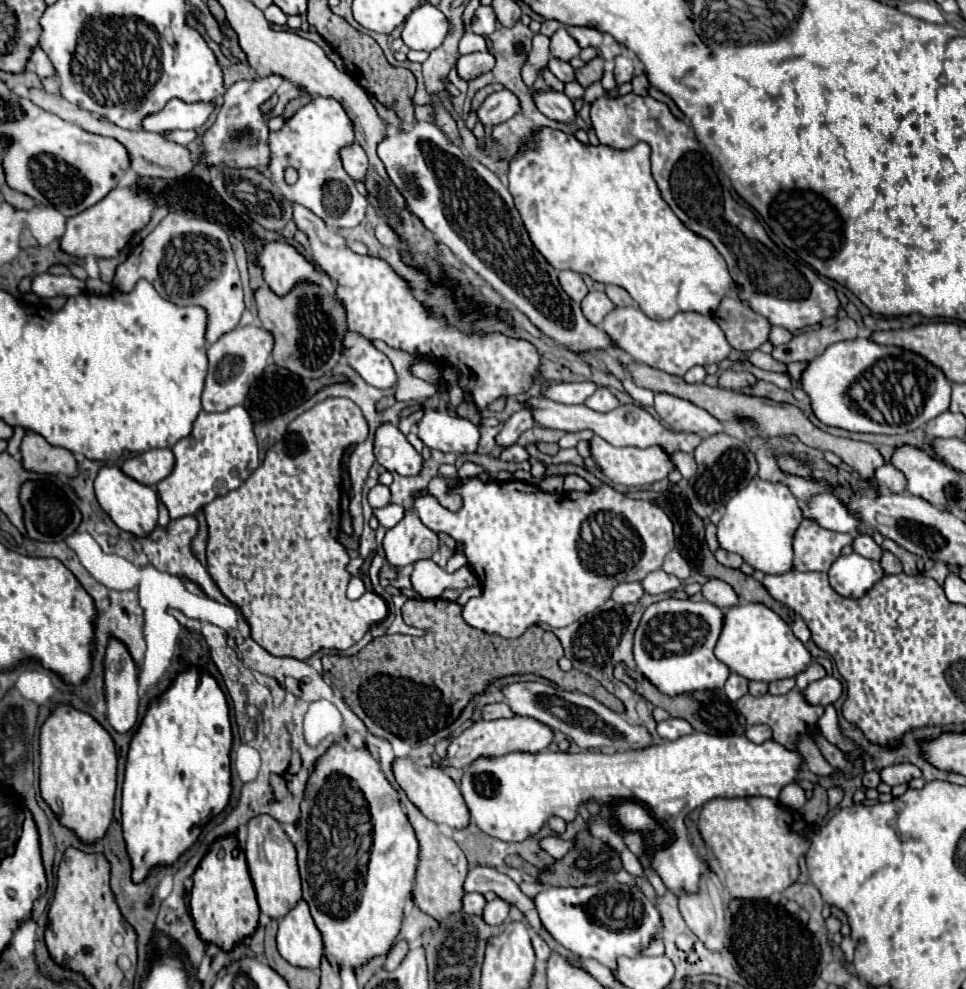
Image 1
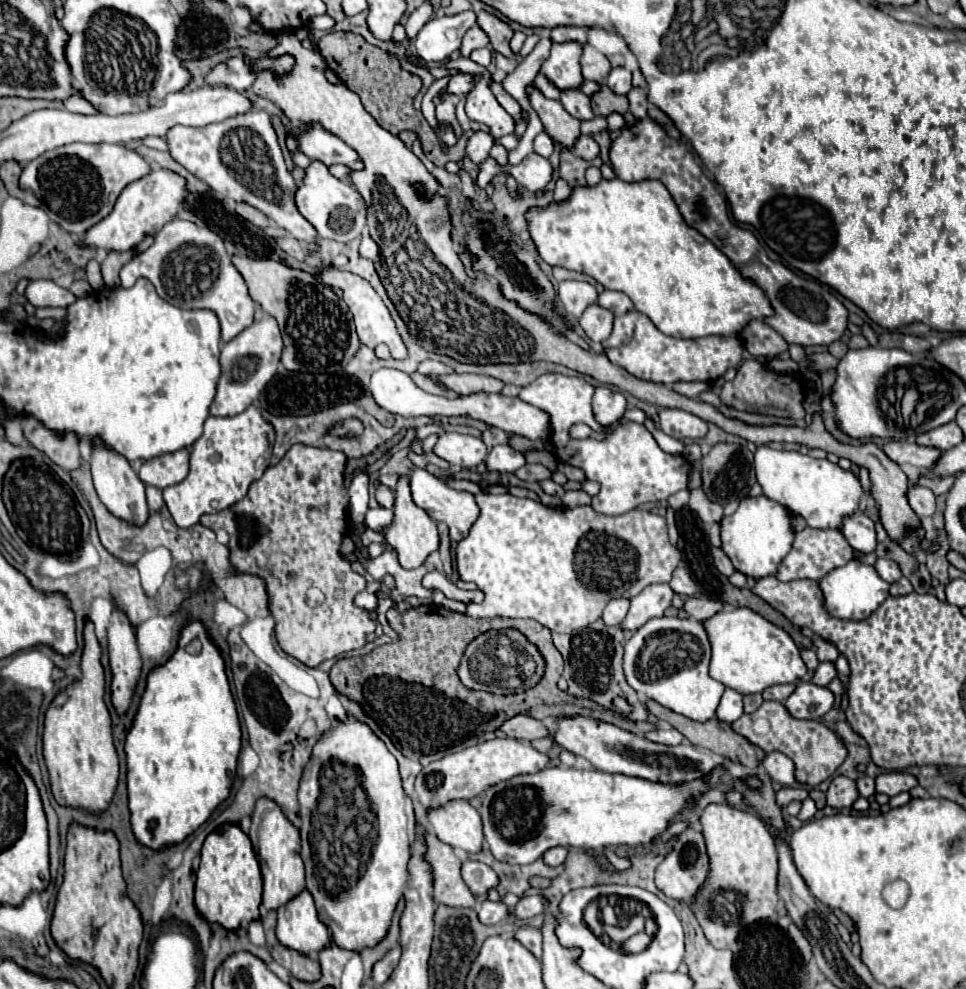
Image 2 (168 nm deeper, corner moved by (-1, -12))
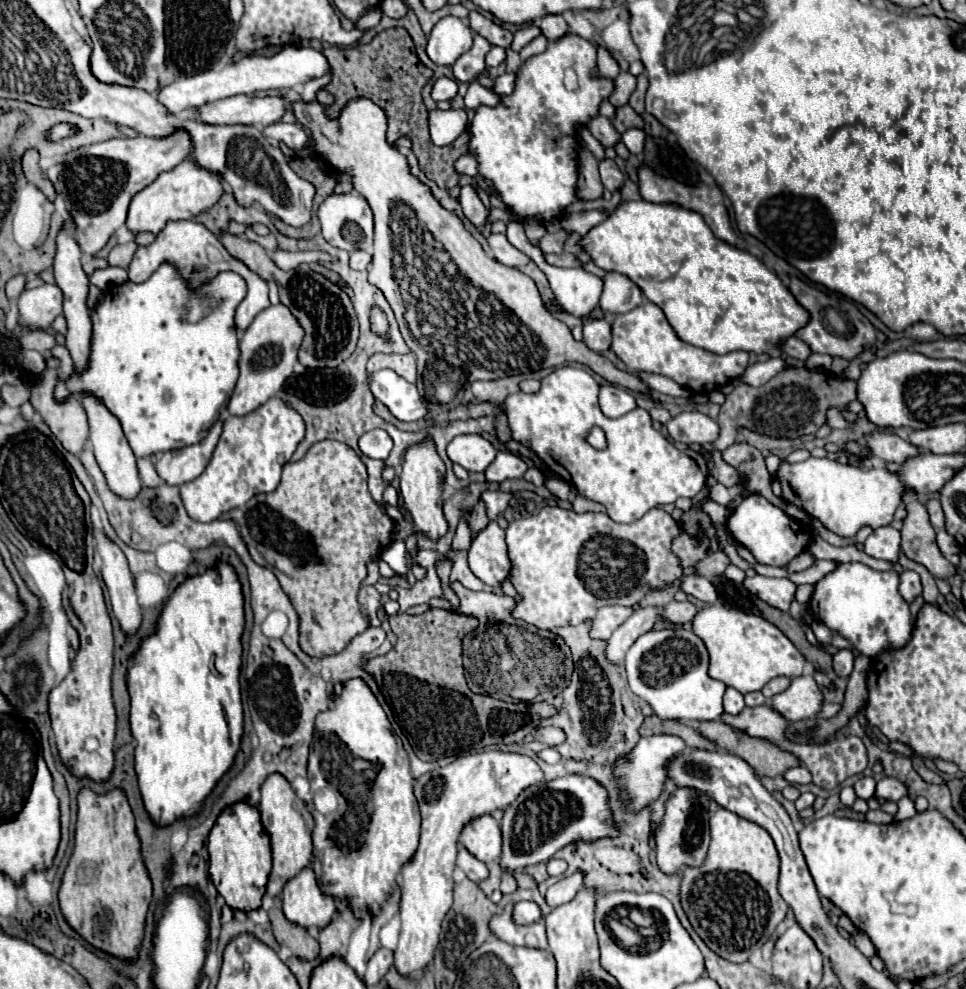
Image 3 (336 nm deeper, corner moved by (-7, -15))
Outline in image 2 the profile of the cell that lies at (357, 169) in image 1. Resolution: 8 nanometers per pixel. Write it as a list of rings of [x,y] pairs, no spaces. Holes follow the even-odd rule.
[[[288,125],[288,129],[298,135],[298,147],[310,159],[320,159],[326,165],[346,165],[352,171],[362,171],[364,163],[358,153],[348,147],[340,137],[326,131],[320,125],[314,125],[308,133],[300,133],[298,127]]]

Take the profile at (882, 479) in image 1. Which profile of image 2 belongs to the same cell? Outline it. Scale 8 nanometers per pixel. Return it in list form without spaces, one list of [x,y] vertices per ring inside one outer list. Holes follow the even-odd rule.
[[[910,485],[908,487],[908,503],[914,509],[914,513],[920,519],[928,519],[934,515],[934,493],[928,487],[920,487],[920,485]]]

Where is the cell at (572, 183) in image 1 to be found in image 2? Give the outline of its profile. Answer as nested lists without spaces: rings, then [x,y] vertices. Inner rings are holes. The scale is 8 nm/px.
[[[618,177],[614,179],[600,179],[598,185],[574,185],[570,189],[568,199],[562,201],[552,201],[546,207],[530,207],[526,211],[526,223],[528,223],[528,235],[532,239],[532,243],[536,245],[536,251],[540,255],[542,261],[546,261],[550,267],[564,267],[570,271],[580,271],[586,273],[590,277],[594,277],[600,285],[604,285],[606,289],[614,289],[614,291],[622,291],[626,293],[634,307],[644,313],[646,317],[650,317],[650,321],[664,333],[670,337],[682,337],[682,339],[694,339],[694,337],[706,337],[706,335],[738,335],[738,331],[750,321],[750,319],[764,319],[772,313],[770,303],[766,301],[766,295],[762,293],[762,289],[758,289],[756,285],[750,285],[750,281],[742,281],[740,273],[730,265],[728,257],[718,253],[718,249],[714,249],[714,245],[710,245],[710,241],[706,241],[696,229],[690,229],[684,221],[682,215],[678,213],[678,207],[674,205],[668,189],[656,181],[656,179],[644,179],[644,181],[634,181],[634,183],[626,183]]]

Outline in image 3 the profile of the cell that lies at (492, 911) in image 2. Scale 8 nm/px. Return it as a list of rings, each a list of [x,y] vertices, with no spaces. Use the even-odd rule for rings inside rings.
[[[518,902],[514,906],[516,924],[534,924],[542,920],[542,910],[536,902]]]

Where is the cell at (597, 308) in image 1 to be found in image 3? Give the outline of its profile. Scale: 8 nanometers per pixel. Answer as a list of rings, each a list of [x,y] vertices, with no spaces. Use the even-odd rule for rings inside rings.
[[[586,320],[584,322],[584,344],[594,352],[606,352],[612,342],[610,324],[606,320]]]

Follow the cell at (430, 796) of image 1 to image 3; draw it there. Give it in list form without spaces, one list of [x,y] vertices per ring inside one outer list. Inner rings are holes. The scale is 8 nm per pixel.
[[[480,816],[480,820],[472,820],[468,828],[460,834],[460,844],[468,848],[478,860],[494,862],[502,856],[502,832],[500,824],[492,816]]]

